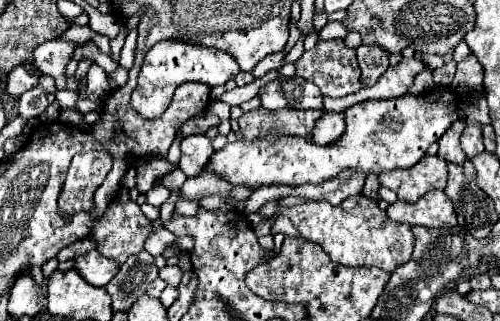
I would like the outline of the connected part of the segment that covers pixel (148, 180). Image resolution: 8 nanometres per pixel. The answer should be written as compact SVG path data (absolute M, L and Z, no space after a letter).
M142 158L135 163L135 169L137 172L136 188L140 194L147 193L151 189L151 186L153 186L153 178L171 173L177 168L178 165L158 163L157 158L151 158L146 161Z

